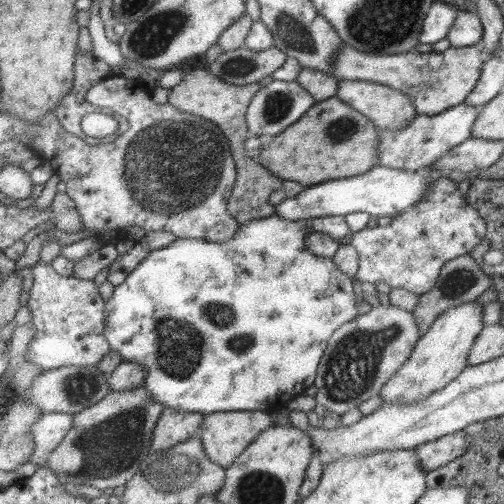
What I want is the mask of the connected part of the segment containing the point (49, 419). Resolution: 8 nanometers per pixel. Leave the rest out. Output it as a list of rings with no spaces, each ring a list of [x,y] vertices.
[[[49,413],[43,415],[37,424],[32,426],[33,438],[36,439],[36,450],[30,462],[41,464],[48,460],[50,454],[65,440],[72,429],[75,414]]]

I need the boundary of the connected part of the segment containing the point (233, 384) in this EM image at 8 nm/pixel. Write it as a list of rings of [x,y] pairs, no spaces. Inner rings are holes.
[[[273,214],[265,218],[254,218],[245,224],[239,224],[233,238],[227,242],[217,244],[203,239],[175,239],[163,248],[149,251],[147,256],[113,289],[104,310],[107,324],[104,326],[104,337],[108,341],[110,350],[116,352],[123,362],[132,362],[143,367],[144,377],[142,387],[155,401],[164,407],[185,412],[197,412],[208,415],[216,412],[266,411],[270,412],[284,408],[285,404],[313,384],[316,368],[326,347],[328,338],[333,331],[352,318],[363,314],[366,305],[362,305],[352,292],[351,278],[337,268],[332,257],[318,257],[305,248],[305,237],[318,230],[338,242],[339,246],[350,244],[352,232],[349,230],[344,217],[329,215],[305,220],[283,220]]]

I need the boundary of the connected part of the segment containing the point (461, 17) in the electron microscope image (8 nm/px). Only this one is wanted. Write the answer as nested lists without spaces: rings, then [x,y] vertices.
[[[475,11],[458,12],[447,32],[449,47],[465,47],[475,45],[483,34],[479,16]]]

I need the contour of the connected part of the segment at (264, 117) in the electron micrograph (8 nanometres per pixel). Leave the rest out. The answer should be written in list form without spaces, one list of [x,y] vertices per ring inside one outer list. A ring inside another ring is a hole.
[[[271,80],[269,84],[261,86],[249,101],[245,113],[247,136],[272,137],[280,133],[285,127],[292,125],[302,114],[305,114],[315,100],[296,82]]]

